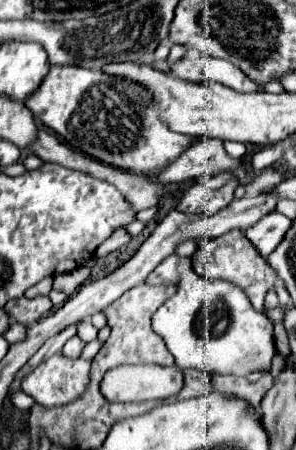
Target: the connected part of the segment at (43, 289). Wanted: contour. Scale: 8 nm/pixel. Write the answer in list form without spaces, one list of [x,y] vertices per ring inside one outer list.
[[[43,280],[41,284],[35,284],[29,292],[25,292],[25,298],[37,298],[37,296],[47,296],[51,290],[51,280]]]

